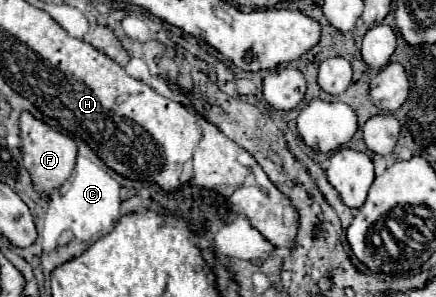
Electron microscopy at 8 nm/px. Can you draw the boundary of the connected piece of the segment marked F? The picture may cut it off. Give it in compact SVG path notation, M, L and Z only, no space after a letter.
M24 111L20 115L20 135L22 135L22 155L24 155L24 167L30 171L34 179L34 187L42 195L50 195L52 189L60 187L72 173L76 165L76 151L78 145L72 137L56 131L54 127L46 125L42 119L34 117L30 111Z

